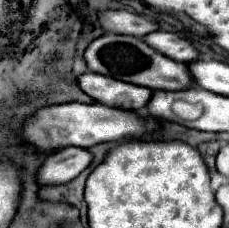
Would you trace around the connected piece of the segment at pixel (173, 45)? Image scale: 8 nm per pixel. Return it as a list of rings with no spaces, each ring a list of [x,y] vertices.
[[[157,31],[157,33],[149,33],[149,37],[141,37],[141,39],[149,41],[149,45],[153,45],[159,53],[165,53],[167,57],[173,57],[173,61],[191,63],[191,61],[197,59],[195,47],[175,33]]]

